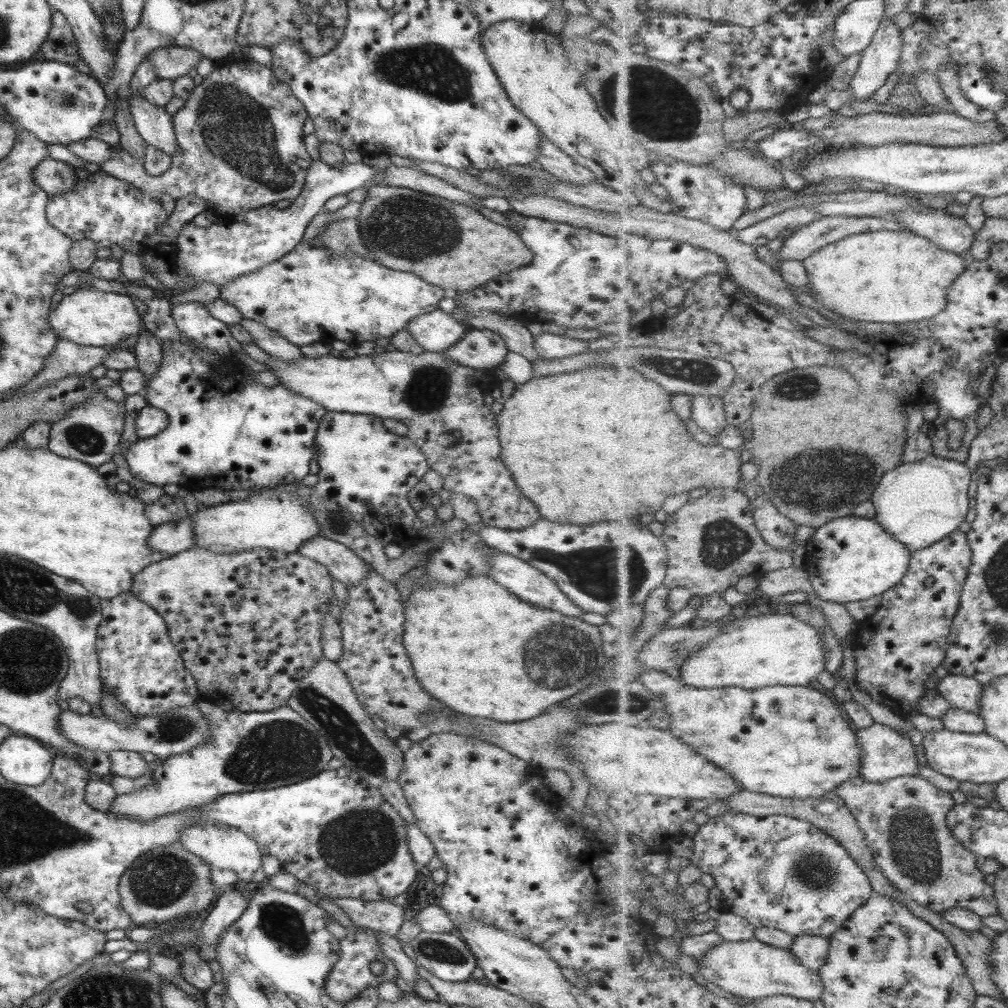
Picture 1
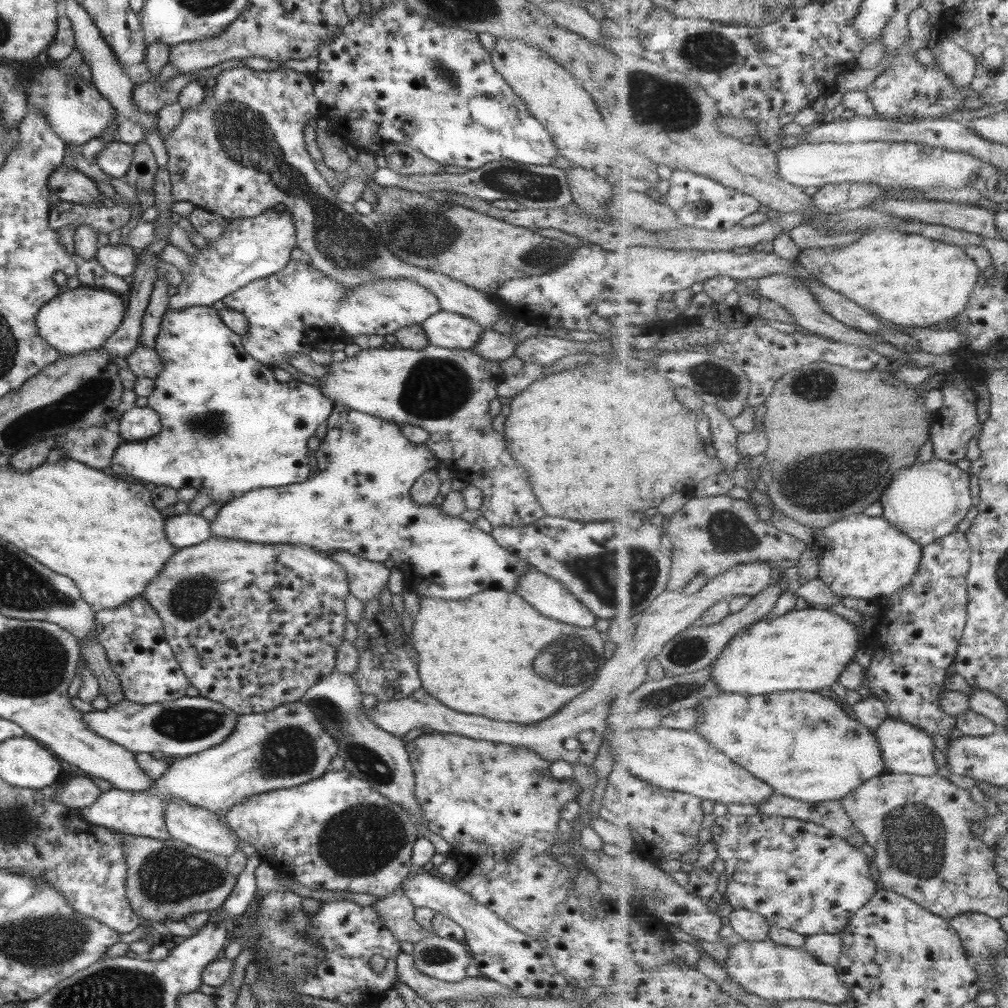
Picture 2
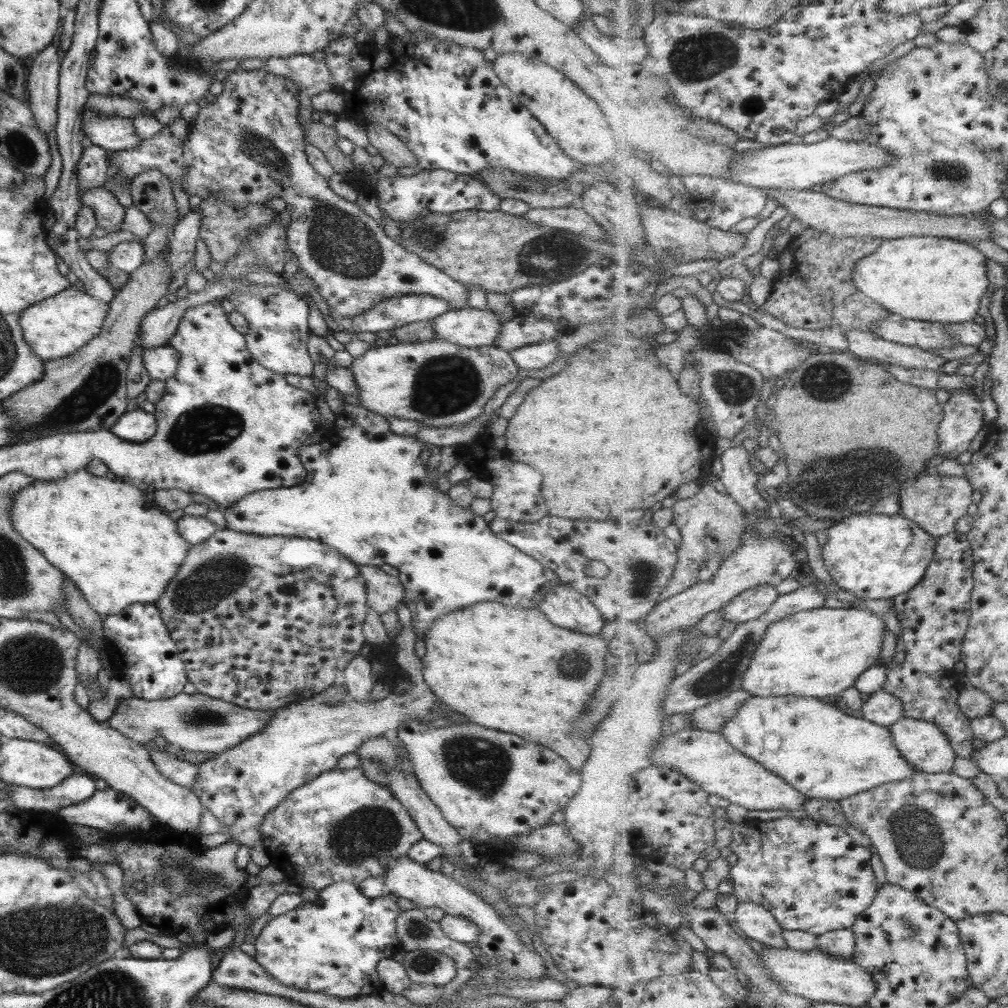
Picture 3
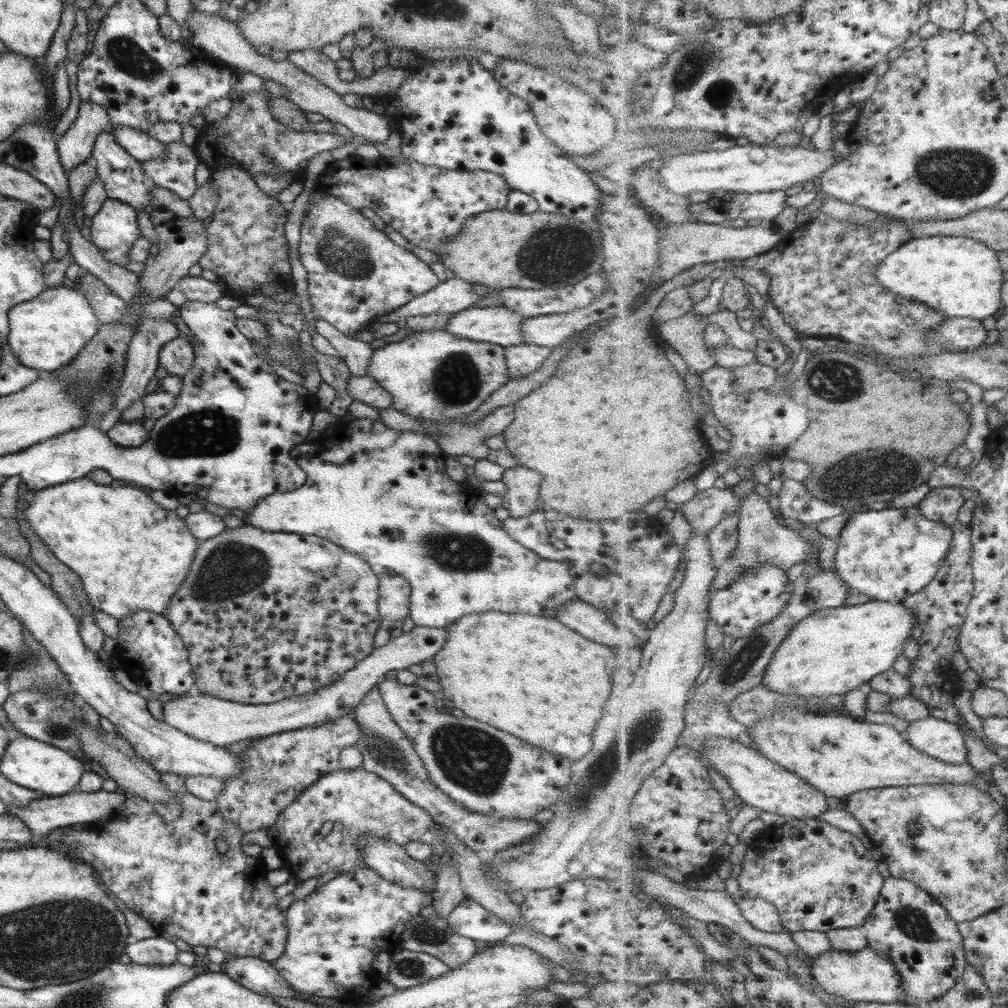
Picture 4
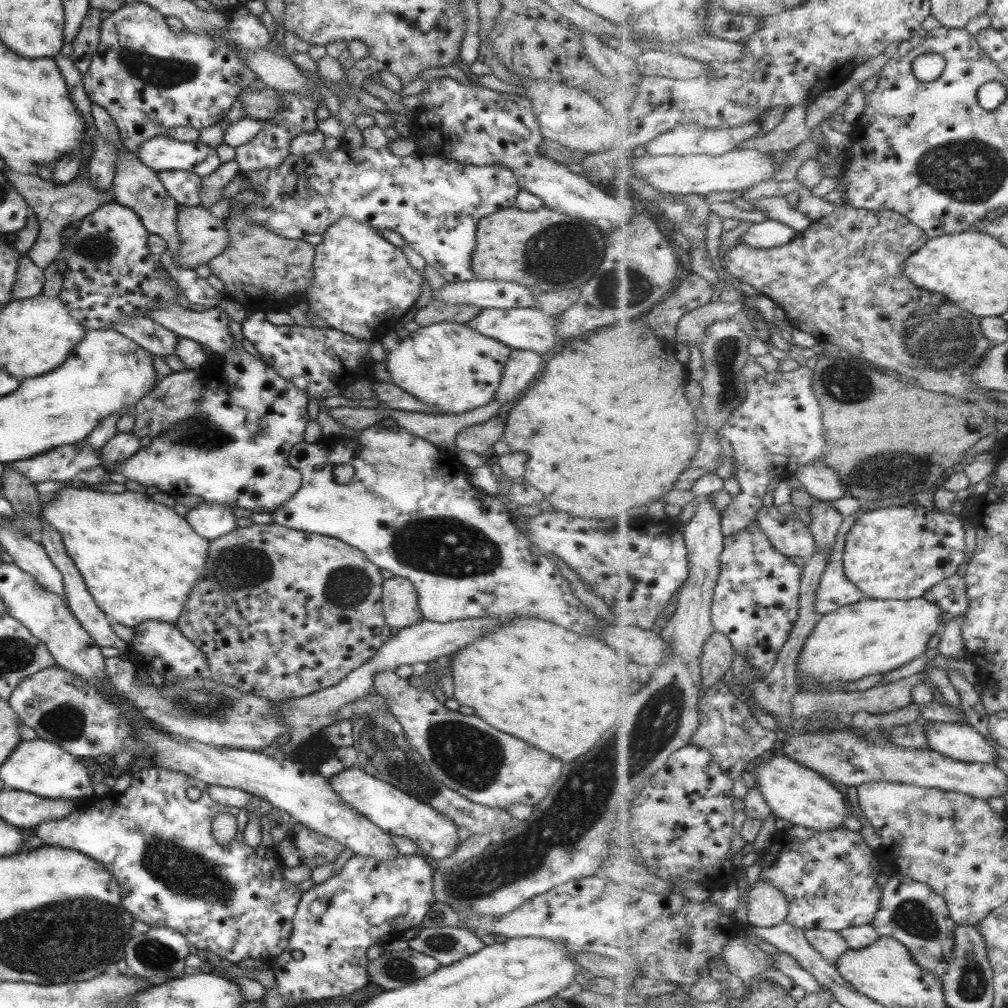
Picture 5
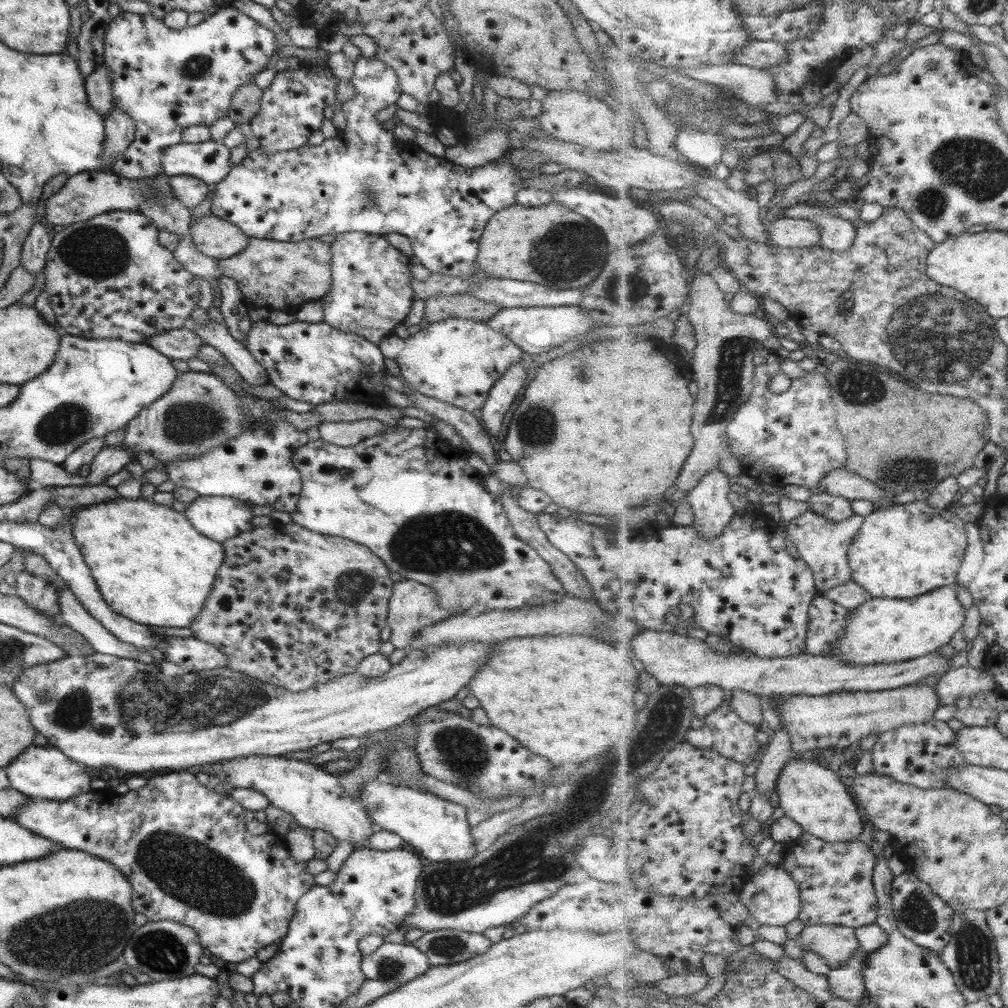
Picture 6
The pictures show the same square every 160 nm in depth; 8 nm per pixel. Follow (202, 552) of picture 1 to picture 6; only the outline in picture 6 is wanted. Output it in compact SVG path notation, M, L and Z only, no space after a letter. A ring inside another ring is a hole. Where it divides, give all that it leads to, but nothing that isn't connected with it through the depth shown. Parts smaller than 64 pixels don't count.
M272 523L264 527L253 527L252 530L238 532L233 538L222 540L220 545L222 546L221 564L215 571L208 595L203 599L199 612L189 622L188 628L193 635L192 638L211 644L219 653L225 654L227 669L239 672L263 684L299 693L309 687L325 684L337 676L356 673L357 665L363 658L378 653L382 644L379 632L386 625L386 606L393 582L389 579L387 567L368 548L341 537L325 536L301 528L295 523L286 525Z

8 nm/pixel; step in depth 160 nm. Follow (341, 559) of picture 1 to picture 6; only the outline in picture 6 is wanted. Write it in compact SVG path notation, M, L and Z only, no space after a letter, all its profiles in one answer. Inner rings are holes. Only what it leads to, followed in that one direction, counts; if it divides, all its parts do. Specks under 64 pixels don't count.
M403 579L393 582L392 591L387 601L386 624L390 629L388 642L393 644L395 649L405 650L409 644L415 641L415 634L425 628L433 626L445 618L455 615L448 614L446 610L441 610L436 604L436 594L432 588L423 586L414 580Z

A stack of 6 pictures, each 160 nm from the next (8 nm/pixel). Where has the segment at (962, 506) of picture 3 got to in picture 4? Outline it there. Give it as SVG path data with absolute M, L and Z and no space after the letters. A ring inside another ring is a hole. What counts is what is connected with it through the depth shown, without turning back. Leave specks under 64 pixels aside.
M932 487L917 507L929 520L944 522L952 527L956 523L959 510L965 504L965 500L960 488Z

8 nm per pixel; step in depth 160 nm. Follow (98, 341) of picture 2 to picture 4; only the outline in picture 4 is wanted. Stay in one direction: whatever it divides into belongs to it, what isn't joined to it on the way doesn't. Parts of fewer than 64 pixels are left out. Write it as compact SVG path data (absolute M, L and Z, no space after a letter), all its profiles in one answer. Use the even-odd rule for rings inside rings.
M66 283L59 287L49 287L35 298L11 307L8 312L7 344L12 355L17 357L18 363L30 369L51 373L61 365L68 365L76 352L79 352L81 347L91 340L99 325L100 322L93 314L93 309L84 294Z

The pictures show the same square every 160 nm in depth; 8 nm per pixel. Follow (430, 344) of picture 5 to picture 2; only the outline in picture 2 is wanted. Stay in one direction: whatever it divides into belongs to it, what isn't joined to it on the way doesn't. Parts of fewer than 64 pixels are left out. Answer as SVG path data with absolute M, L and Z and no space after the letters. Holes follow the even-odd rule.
M433 345L421 350L410 348L361 349L353 357L326 364L328 373L317 377L320 393L334 405L342 404L349 410L363 412L369 416L396 424L417 426L428 433L424 445L434 454L455 478L463 479L482 494L481 515L489 521L491 528L498 526L521 527L535 522L544 515L544 510L529 490L525 474L513 464L506 449L502 434L492 428L492 418L487 413L489 400L496 398L496 386L505 378L499 362L485 360L470 350L441 348Z

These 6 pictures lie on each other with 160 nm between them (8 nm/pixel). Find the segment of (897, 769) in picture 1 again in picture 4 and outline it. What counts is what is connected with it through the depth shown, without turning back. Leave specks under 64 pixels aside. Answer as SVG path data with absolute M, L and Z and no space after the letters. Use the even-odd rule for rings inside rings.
M933 716L909 722L905 737L921 752L949 764L966 764L969 751L961 726Z

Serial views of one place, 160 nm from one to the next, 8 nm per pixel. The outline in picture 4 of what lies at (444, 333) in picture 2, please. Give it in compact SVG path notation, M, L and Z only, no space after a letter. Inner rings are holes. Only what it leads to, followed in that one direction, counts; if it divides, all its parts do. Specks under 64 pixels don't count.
M469 307L453 313L444 329L457 338L496 344L505 348L522 342L520 324L523 318L505 307Z

